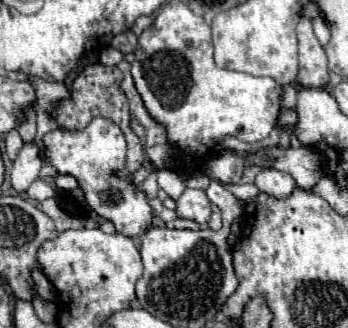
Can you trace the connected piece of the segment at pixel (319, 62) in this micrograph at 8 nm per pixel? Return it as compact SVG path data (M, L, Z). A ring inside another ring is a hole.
M302 17L296 27L296 33L298 33L298 53L300 53L300 73L296 81L298 85L304 87L322 87L328 81L326 53L312 31L312 21Z

